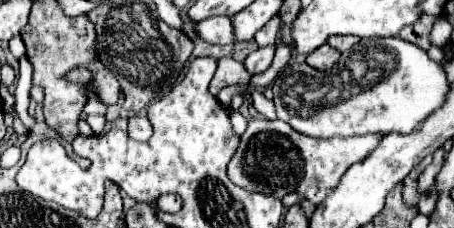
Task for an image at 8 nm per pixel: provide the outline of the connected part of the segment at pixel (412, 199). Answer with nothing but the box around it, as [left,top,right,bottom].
[402,156,432,206]

